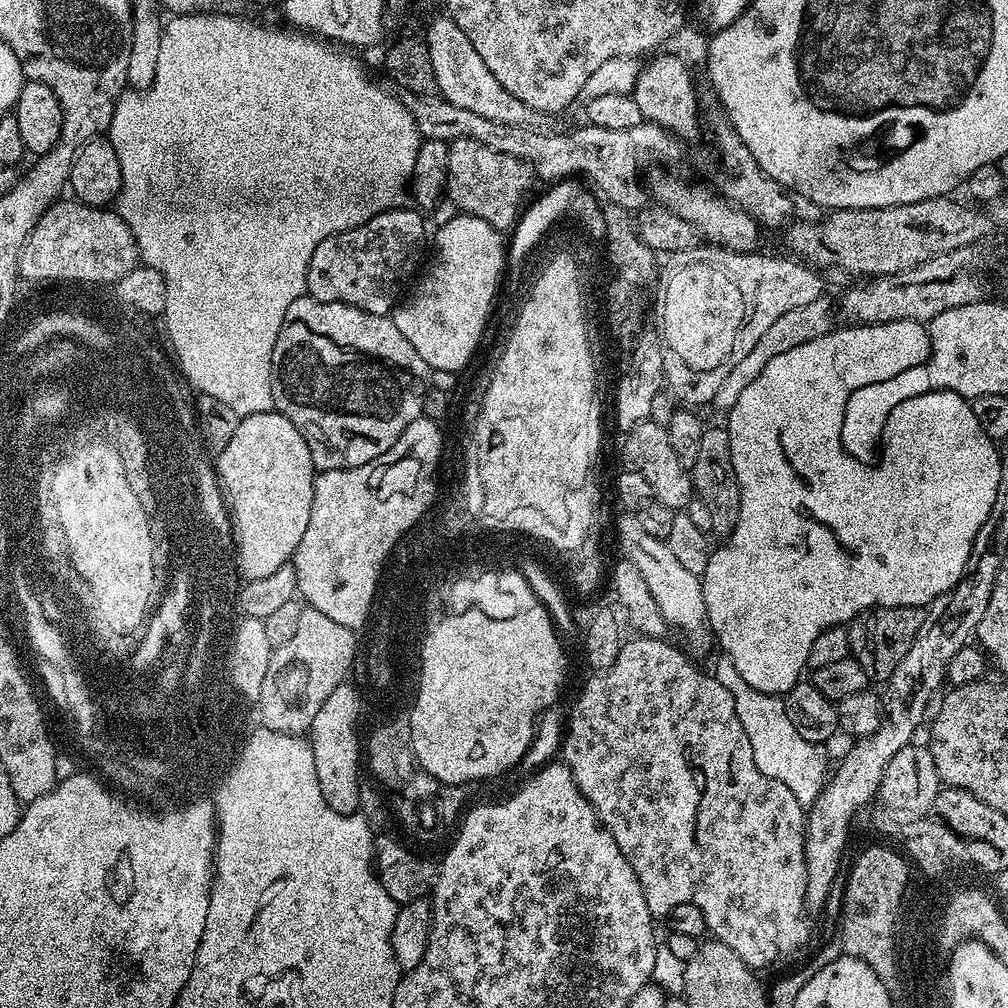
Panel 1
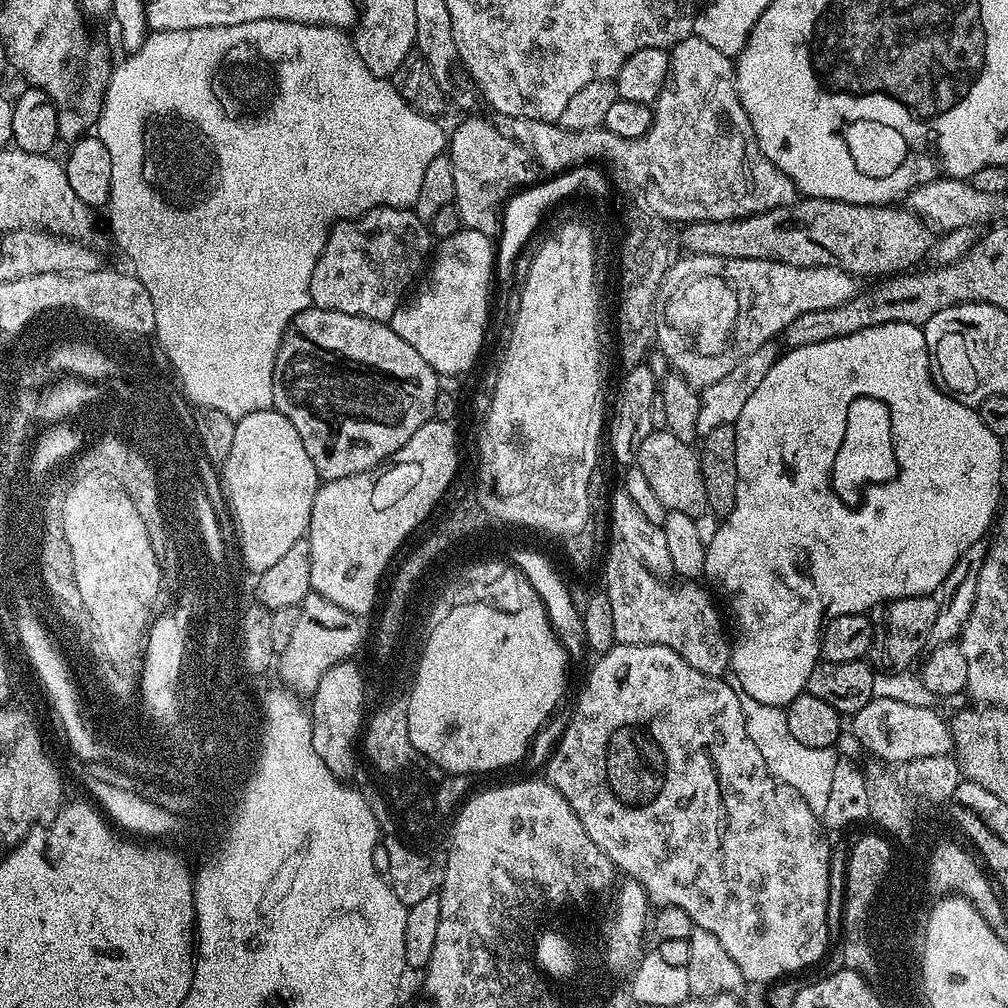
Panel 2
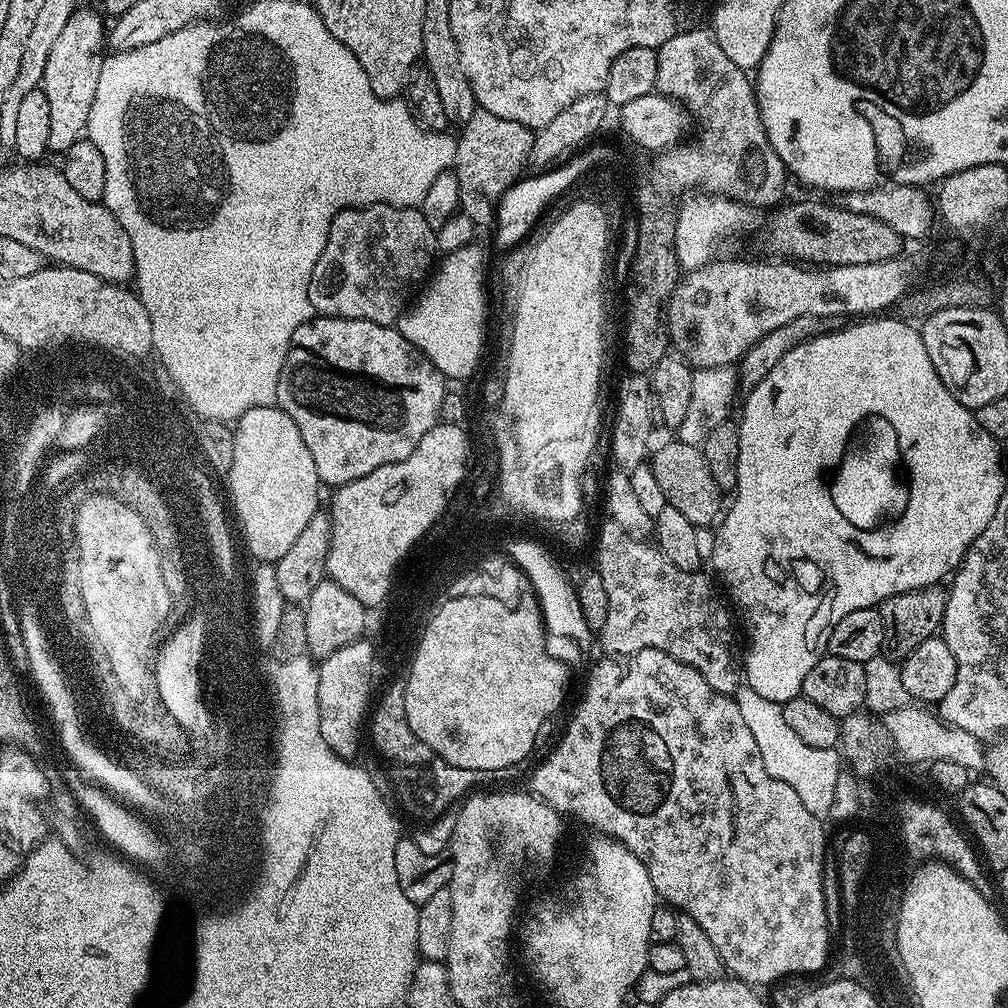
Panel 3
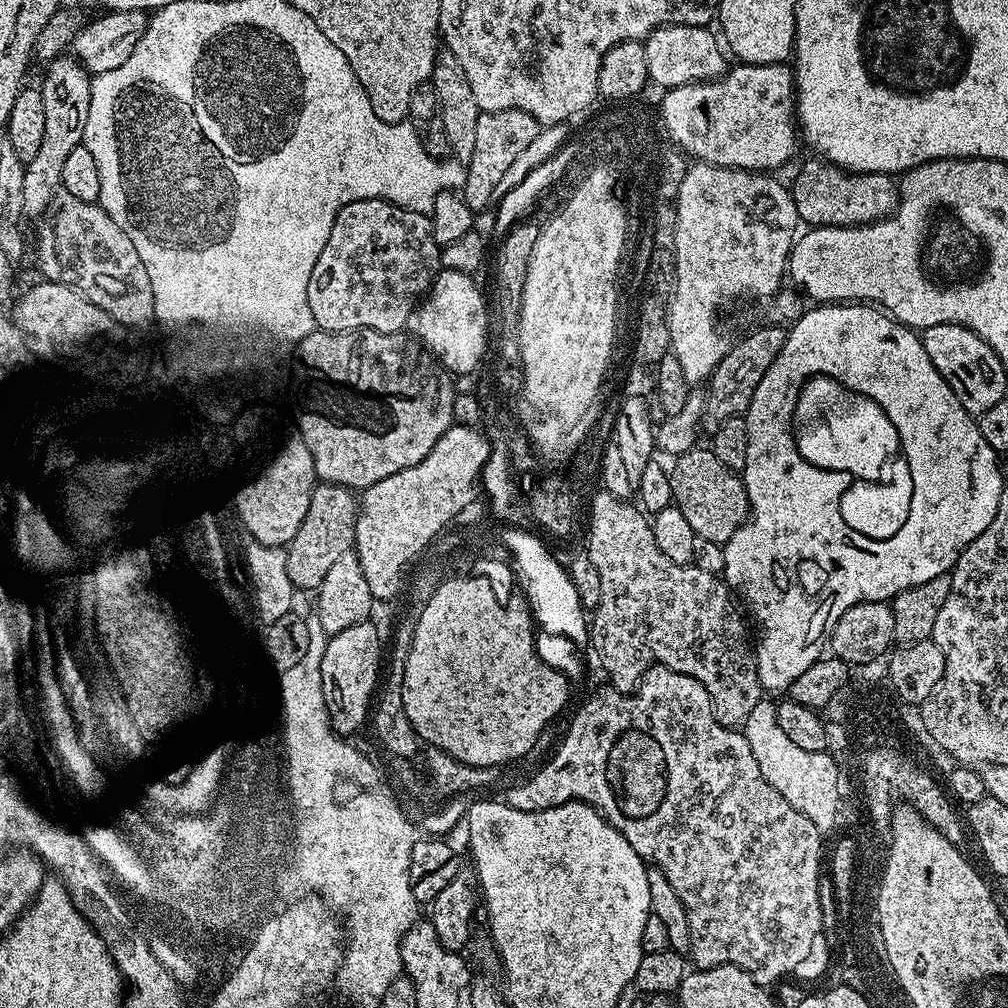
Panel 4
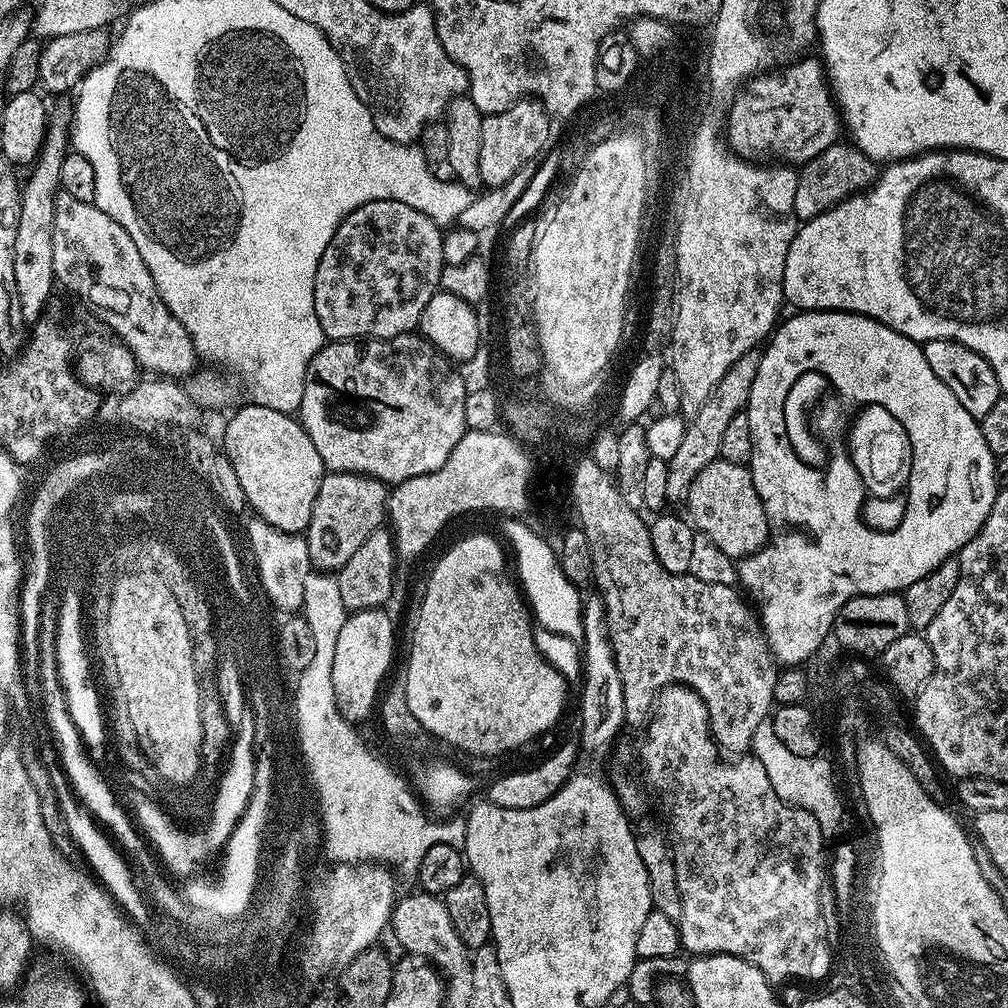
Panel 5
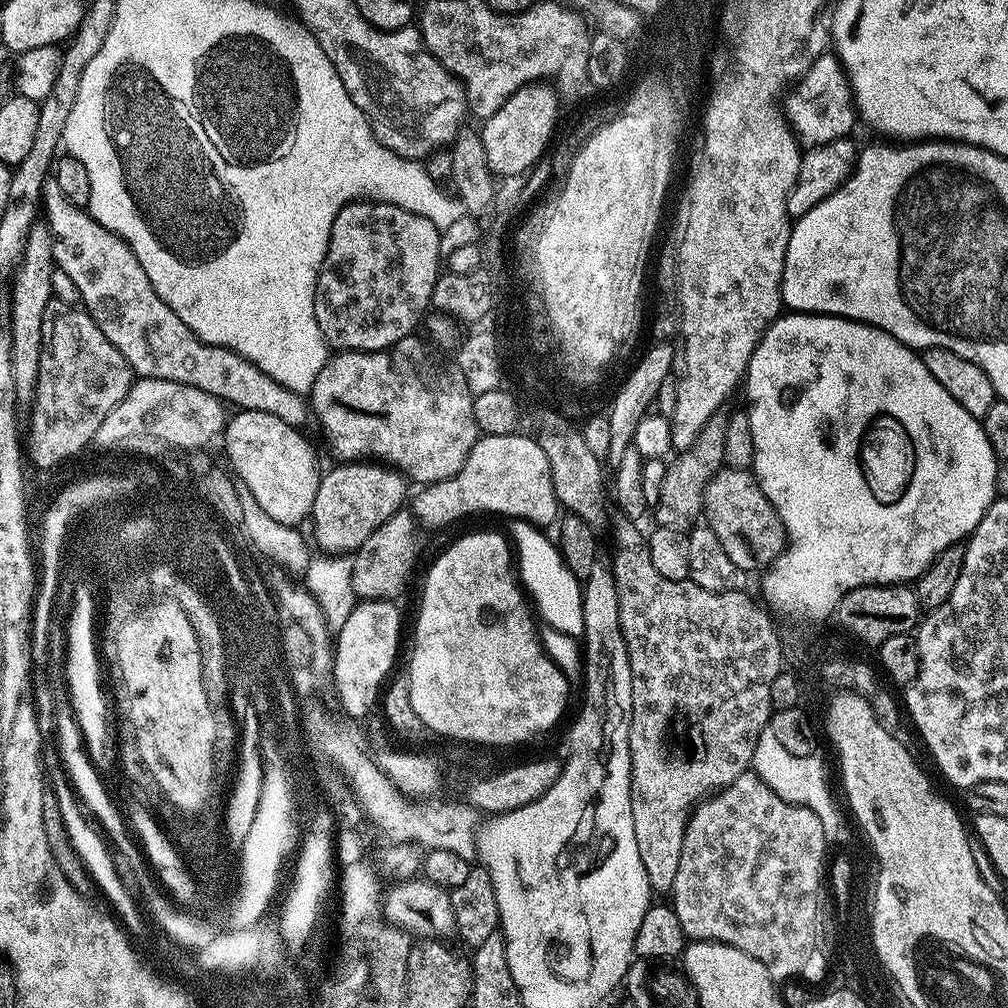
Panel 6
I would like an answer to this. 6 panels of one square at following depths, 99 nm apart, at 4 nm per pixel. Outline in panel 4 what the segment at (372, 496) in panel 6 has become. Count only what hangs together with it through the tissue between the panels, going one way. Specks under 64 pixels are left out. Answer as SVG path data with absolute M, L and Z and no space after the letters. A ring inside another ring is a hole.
M317 483L312 489L312 505L293 538L288 552L288 569L297 589L319 589L320 583L330 574L338 558L349 555L356 543L356 523L360 517L357 493L337 484Z

